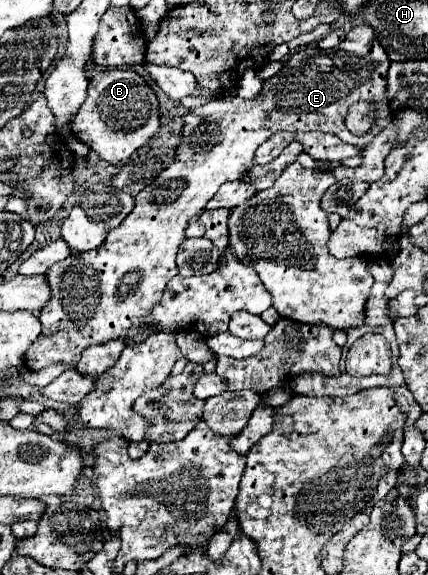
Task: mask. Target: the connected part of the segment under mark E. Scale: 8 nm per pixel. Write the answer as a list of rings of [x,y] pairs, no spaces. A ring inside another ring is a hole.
[[[364,23],[364,25],[350,29],[344,35],[344,39],[332,49],[324,51],[318,47],[308,47],[292,55],[280,73],[264,81],[266,85],[264,85],[264,91],[258,95],[258,99],[226,97],[226,99],[216,99],[196,109],[190,109],[184,115],[182,143],[176,147],[174,163],[162,171],[160,179],[144,187],[144,191],[140,191],[134,197],[136,205],[132,213],[124,219],[124,223],[116,227],[114,231],[110,231],[100,247],[92,251],[84,251],[84,253],[74,253],[68,259],[48,269],[46,279],[48,279],[52,297],[38,315],[42,323],[42,333],[36,339],[36,343],[32,343],[32,347],[26,351],[24,361],[28,369],[40,371],[58,363],[76,365],[84,347],[106,343],[118,337],[130,341],[130,339],[136,339],[136,335],[140,333],[140,341],[144,341],[150,333],[148,333],[148,327],[142,325],[142,319],[156,305],[156,299],[160,299],[168,281],[174,275],[178,275],[176,251],[186,237],[184,231],[188,227],[188,221],[204,209],[204,205],[216,195],[222,183],[236,181],[248,169],[252,169],[252,165],[256,165],[254,161],[256,149],[278,131],[334,133],[334,135],[340,135],[342,141],[352,143],[358,149],[364,149],[378,135],[376,129],[372,129],[364,137],[356,137],[346,129],[344,117],[352,103],[362,101],[362,99],[372,99],[376,103],[382,103],[382,125],[384,127],[388,125],[388,121],[392,119],[392,111],[386,105],[388,65],[390,65],[390,59],[376,37],[376,31]]]

